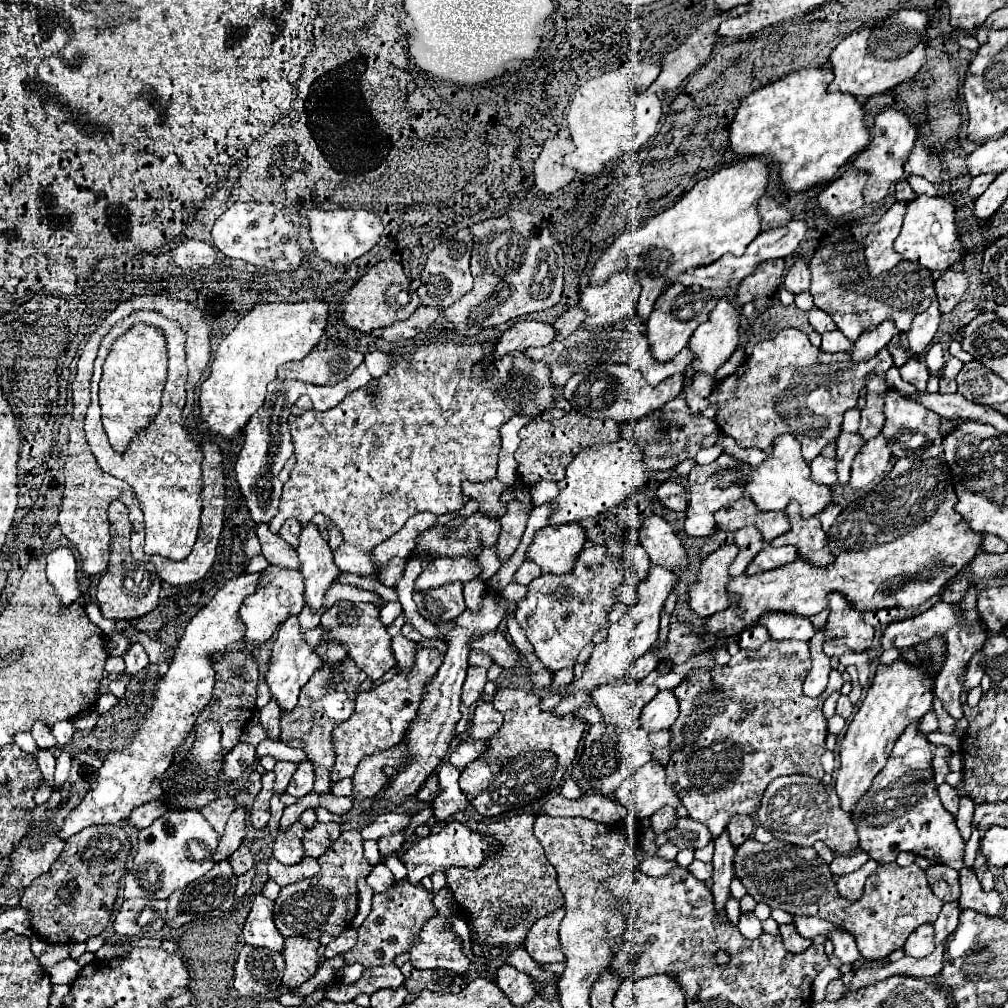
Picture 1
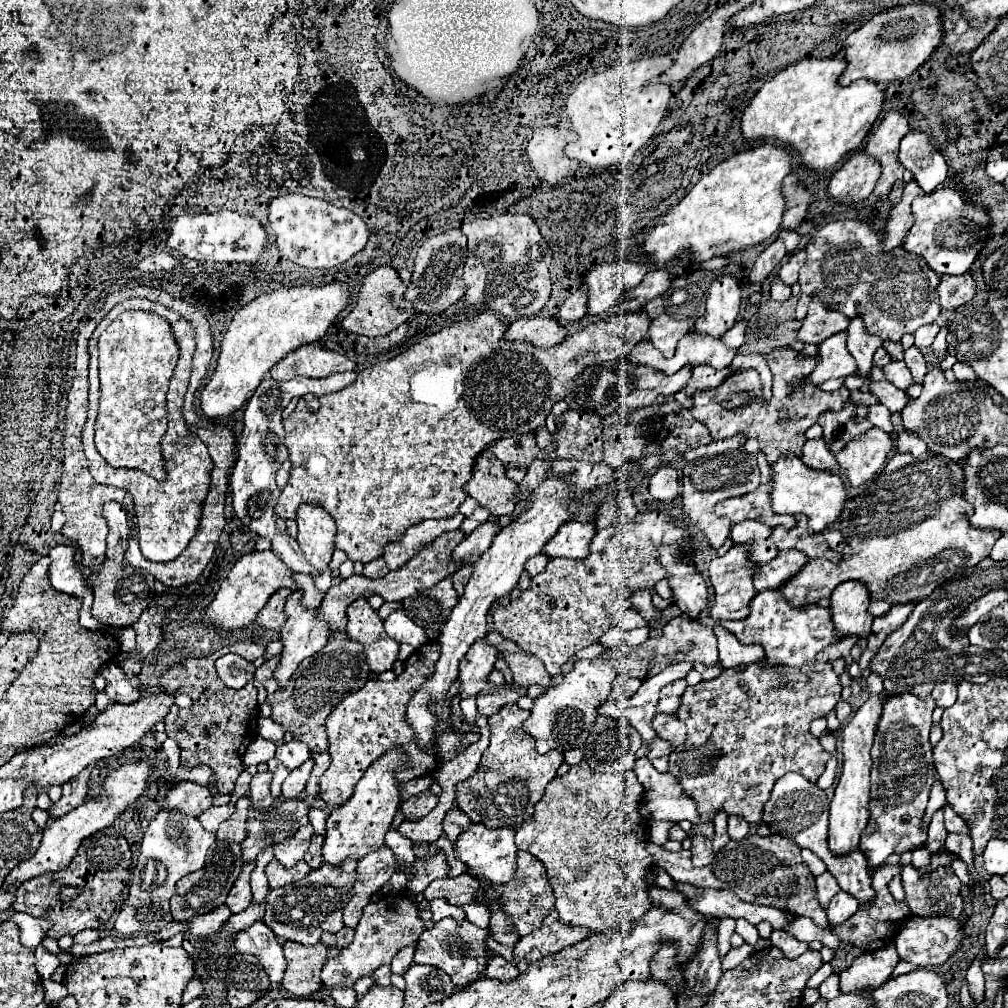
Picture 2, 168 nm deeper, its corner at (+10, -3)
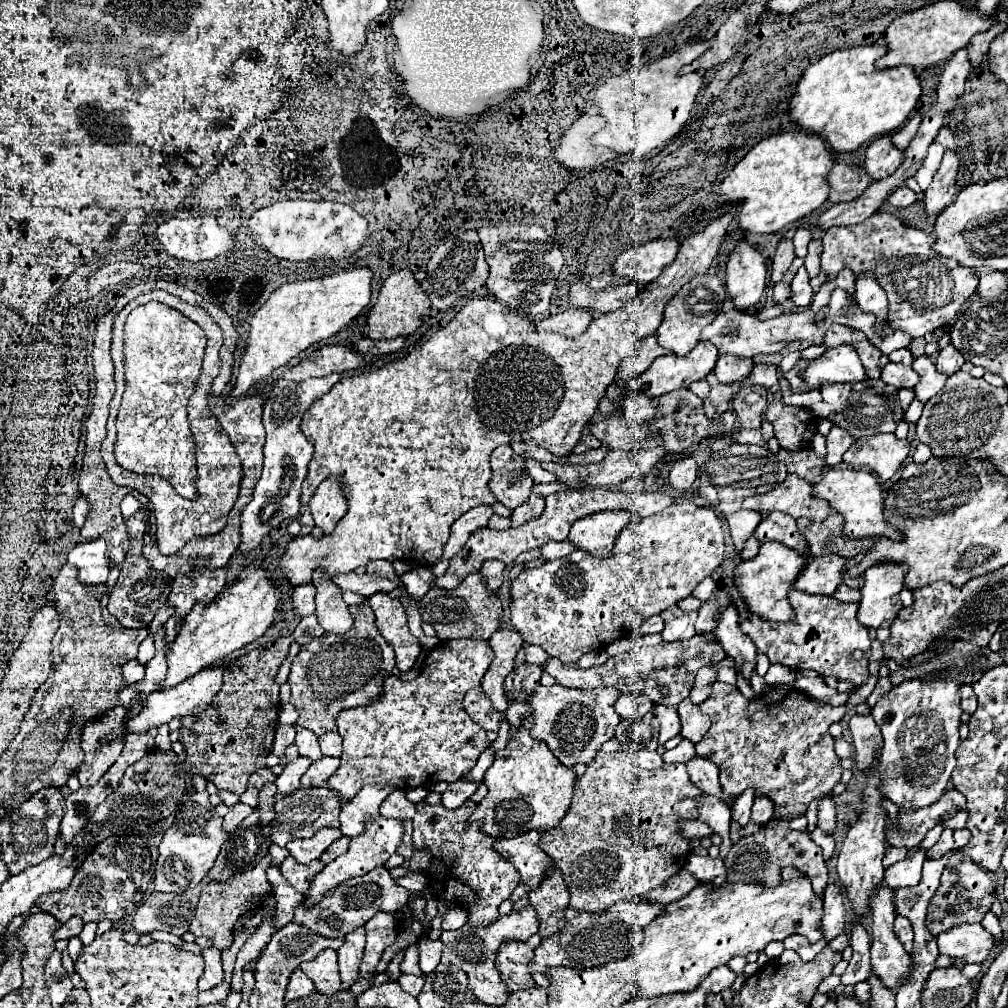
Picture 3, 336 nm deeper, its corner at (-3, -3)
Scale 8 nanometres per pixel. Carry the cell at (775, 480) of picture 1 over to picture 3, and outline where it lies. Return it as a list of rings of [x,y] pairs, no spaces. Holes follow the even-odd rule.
[[[840,468],[840,470],[826,470],[822,472],[822,480],[814,484],[814,494],[830,502],[830,506],[840,512],[846,520],[844,536],[848,538],[864,538],[864,536],[888,536],[892,540],[904,540],[904,534],[890,526],[884,518],[884,490],[878,478],[870,470],[854,470],[854,468]]]

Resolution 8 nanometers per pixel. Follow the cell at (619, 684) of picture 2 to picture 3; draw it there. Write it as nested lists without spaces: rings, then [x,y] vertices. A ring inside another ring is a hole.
[[[622,694],[616,700],[616,712],[620,714],[620,718],[630,718],[634,722],[638,722],[646,712],[652,710],[652,702],[642,694],[642,696],[632,696],[632,694]]]

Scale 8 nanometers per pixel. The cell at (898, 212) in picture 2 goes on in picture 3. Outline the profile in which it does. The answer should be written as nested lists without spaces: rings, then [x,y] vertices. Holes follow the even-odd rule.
[[[948,148],[944,152],[940,170],[936,172],[936,176],[934,176],[932,184],[928,186],[928,190],[924,192],[926,194],[924,206],[926,206],[928,214],[940,212],[940,210],[944,210],[952,202],[954,194],[958,192],[958,188],[956,188],[958,168],[960,168],[960,154],[956,150]]]

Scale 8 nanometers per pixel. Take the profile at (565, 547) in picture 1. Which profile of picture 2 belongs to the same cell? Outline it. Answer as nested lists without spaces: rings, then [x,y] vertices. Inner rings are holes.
[[[571,520],[559,528],[559,532],[555,534],[555,538],[551,538],[551,542],[547,542],[543,554],[549,558],[557,558],[557,556],[573,558],[573,560],[587,558],[587,550],[593,534],[595,534],[593,522]]]

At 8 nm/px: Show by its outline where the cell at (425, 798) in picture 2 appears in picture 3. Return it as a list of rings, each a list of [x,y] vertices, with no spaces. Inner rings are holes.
[[[456,780],[452,784],[448,784],[448,790],[442,794],[442,804],[448,808],[448,810],[454,810],[456,806],[464,804],[480,786],[482,782],[474,782],[474,780]]]

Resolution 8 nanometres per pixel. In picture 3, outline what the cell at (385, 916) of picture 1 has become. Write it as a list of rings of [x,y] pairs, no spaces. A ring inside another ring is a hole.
[[[388,912],[374,914],[372,920],[364,924],[364,928],[366,928],[366,944],[360,965],[360,978],[366,978],[375,972],[384,950],[396,941],[400,930],[399,920]]]

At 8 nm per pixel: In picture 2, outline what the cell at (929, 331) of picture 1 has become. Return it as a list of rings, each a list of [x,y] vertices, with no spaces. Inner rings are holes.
[[[917,346],[907,348],[903,360],[905,360],[907,368],[909,368],[911,374],[913,374],[913,380],[915,380],[915,382],[923,382],[923,376],[925,376],[925,372],[927,372],[927,364],[925,364],[925,358],[923,358],[921,350],[919,350]]]

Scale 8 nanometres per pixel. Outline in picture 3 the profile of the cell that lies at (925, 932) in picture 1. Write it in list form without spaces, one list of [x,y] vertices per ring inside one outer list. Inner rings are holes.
[[[962,924],[936,938],[940,954],[964,958],[968,964],[984,962],[990,956],[996,938],[982,928],[982,924]]]

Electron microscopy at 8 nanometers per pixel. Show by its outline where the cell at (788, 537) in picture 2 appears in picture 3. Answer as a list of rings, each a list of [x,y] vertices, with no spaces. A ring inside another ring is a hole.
[[[832,512],[824,522],[812,522],[808,518],[798,520],[800,532],[808,540],[808,548],[812,556],[838,554],[842,558],[854,558],[864,548],[870,550],[876,538],[844,538],[844,516]],[[856,546],[856,554],[850,554],[850,548]]]

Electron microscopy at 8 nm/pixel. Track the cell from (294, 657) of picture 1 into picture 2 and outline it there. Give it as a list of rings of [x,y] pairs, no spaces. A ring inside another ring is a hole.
[[[295,590],[287,598],[287,602],[285,602],[285,614],[287,614],[287,622],[283,624],[283,628],[279,632],[279,640],[283,644],[283,650],[281,650],[279,666],[275,668],[275,674],[273,674],[273,678],[275,678],[275,682],[279,686],[285,686],[289,682],[289,678],[293,676],[293,672],[297,670],[299,662],[303,662],[305,658],[311,658],[313,654],[317,654],[327,644],[327,636],[329,636],[327,624],[321,622],[321,620],[317,620],[315,614],[313,614],[313,610],[309,610],[309,608],[305,608],[301,604],[301,592],[299,590]]]

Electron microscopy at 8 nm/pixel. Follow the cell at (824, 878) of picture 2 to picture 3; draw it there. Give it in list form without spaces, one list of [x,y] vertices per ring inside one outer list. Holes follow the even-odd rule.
[[[834,884],[826,886],[826,890],[824,890],[824,914],[822,914],[822,922],[820,922],[826,942],[844,934],[846,910],[844,910],[842,898],[844,898],[844,894],[840,892],[838,886],[834,886]]]

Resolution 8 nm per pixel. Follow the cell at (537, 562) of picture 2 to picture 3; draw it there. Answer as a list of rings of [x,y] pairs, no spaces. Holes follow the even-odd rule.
[[[562,540],[562,542],[546,542],[542,546],[542,556],[546,560],[556,560],[556,558],[562,558],[562,556],[570,554],[572,550],[574,550],[574,546],[568,540]]]

